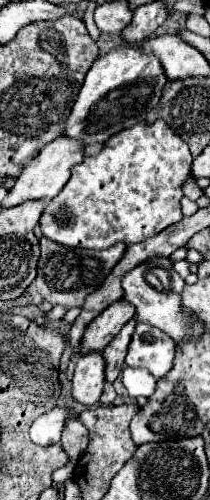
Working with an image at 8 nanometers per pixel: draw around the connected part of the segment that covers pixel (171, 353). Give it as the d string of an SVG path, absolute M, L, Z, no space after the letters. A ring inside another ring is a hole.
M139 322L129 344L125 364L131 368L145 368L157 380L165 378L173 366L177 344L155 326Z

